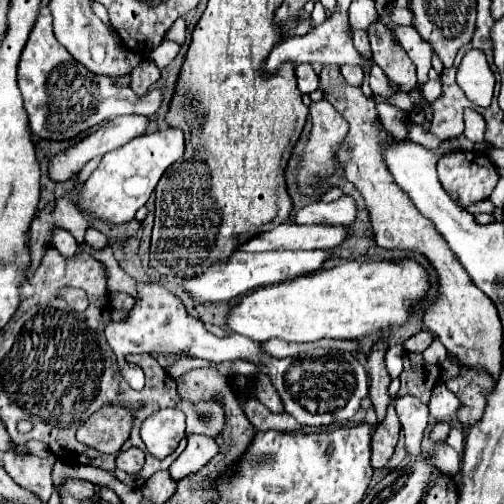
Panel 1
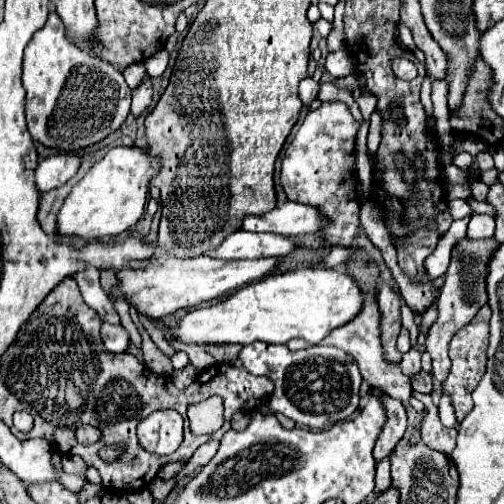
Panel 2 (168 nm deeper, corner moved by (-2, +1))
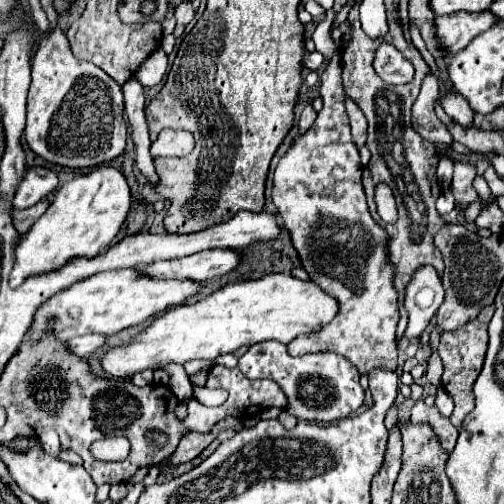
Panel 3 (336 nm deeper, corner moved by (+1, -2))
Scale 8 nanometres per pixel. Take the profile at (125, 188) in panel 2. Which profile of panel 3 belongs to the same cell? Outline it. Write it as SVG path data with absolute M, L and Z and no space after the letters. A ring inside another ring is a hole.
M97 166L63 184L47 212L31 226L15 248L15 266L9 276L11 288L23 284L25 278L61 268L73 256L97 256L121 230L133 202L131 186L125 174L111 166Z

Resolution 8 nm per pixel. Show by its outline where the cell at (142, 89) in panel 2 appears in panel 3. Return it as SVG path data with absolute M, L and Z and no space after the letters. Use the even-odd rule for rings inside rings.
M164 129L159 134L156 142L152 142L150 154L158 156L186 156L195 146L193 135L189 131Z

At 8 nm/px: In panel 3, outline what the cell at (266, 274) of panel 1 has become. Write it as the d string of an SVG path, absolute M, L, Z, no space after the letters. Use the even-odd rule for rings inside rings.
M135 268L99 272L51 296L35 314L35 320L31 324L31 338L33 340L41 338L43 330L47 328L47 318L51 316L57 318L55 336L61 340L71 340L75 336L89 334L89 332L115 334L125 328L145 324L149 318L161 314L163 310L169 310L171 306L183 304L187 298L195 296L199 288L201 284L191 280L147 278L147 274L141 274Z

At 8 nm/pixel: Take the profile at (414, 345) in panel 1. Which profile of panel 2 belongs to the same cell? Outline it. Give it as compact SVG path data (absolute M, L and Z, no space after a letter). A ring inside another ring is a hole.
M464 237L460 239L454 249L452 249L452 259L446 271L446 279L438 297L438 307L440 307L440 317L436 323L430 327L428 337L426 337L426 351L432 357L432 375L440 382L444 382L450 372L450 357L448 357L448 343L452 335L468 325L472 317L488 303L488 293L486 293L486 277L488 277L488 263L494 255L494 251L500 247L496 239L470 239Z

